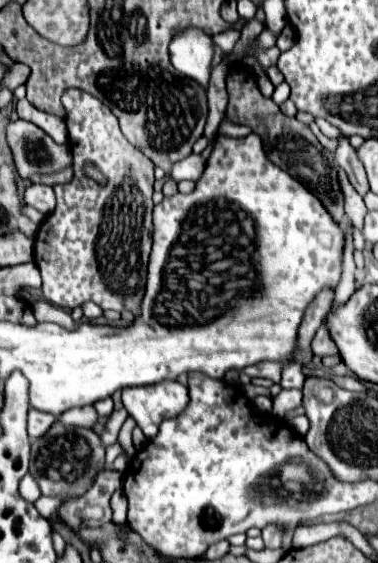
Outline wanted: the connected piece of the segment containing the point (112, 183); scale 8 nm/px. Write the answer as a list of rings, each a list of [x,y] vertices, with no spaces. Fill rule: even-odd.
[[[67,89],[63,107],[67,111],[67,145],[73,153],[75,175],[69,183],[53,187],[57,207],[45,217],[35,237],[35,263],[43,273],[45,299],[63,309],[93,301],[101,309],[131,311],[137,319],[153,245],[153,163],[137,147],[129,145],[117,117],[93,95]],[[89,163],[105,173],[107,185],[97,185],[85,175]],[[121,269],[133,269],[133,277],[113,277]]]

